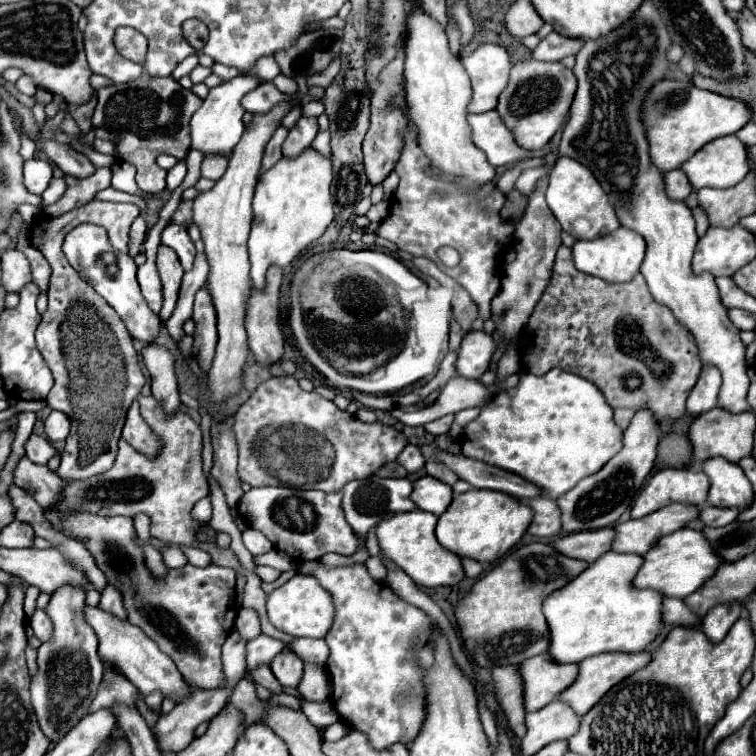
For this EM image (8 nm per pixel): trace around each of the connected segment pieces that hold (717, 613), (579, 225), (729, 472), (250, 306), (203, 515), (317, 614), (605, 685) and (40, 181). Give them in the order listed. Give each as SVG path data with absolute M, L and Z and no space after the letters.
M732 602L732 604L718 604L714 606L704 618L702 618L702 630L704 634L712 640L712 642L720 642L728 630L732 628L732 624L740 618L742 614L742 606L740 602Z
M562 156L556 160L556 164L550 172L546 200L548 200L552 214L560 222L562 230L568 232L570 236L574 236L576 240L600 238L608 232L614 232L620 226L616 220L616 212L614 212L612 204L608 202L606 192L600 188L600 182L592 176L592 172L588 172L588 168L584 168L580 162L572 160L572 158Z
M724 458L706 460L702 470L710 478L708 504L716 508L736 508L748 510L754 502L754 490L746 474L738 464L732 464Z
M268 268L266 276L266 288L264 292L252 292L248 294L246 304L246 332L248 332L248 348L254 352L258 364L270 366L282 358L284 352L284 338L278 324L278 296L280 296L280 284L282 284L282 270L280 268Z
M202 498L196 502L194 508L192 508L192 516L200 522L208 522L210 516L212 516L212 506L210 506L210 498Z
M296 574L284 586L276 588L266 600L266 610L268 610L270 622L278 630L292 634L296 638L300 636L324 638L332 628L332 622L336 616L336 606L332 604L330 592L322 588L312 576L304 576L304 574Z
M608 652L600 656L590 656L588 660L582 660L578 664L578 676L576 680L566 688L566 692L560 692L556 700L568 704L578 716L584 716L614 684L624 680L626 676L634 674L636 670L644 668L650 660L648 652L638 652L638 654L622 654L622 652Z
M40 158L24 162L24 186L32 194L42 194L52 178L52 166Z

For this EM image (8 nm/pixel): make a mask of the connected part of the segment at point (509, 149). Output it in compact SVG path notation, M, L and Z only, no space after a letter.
M490 110L484 114L468 114L468 124L472 128L472 142L486 154L492 166L504 166L520 158L532 156L540 158L544 150L528 152L514 142L512 132L504 126L502 118Z

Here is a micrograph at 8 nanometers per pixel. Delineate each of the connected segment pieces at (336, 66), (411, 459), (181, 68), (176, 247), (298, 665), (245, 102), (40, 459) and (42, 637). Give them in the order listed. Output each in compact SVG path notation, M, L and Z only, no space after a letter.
M336 56L336 60L332 60L332 64L330 64L324 72L320 72L320 76L314 76L314 78L312 78L312 84L326 88L326 86L336 78L338 72L340 72L340 58Z
M408 444L402 452L400 452L400 456L398 456L398 460L396 460L398 464L402 464L408 472L418 472L422 466L424 466L424 456L420 456L420 446L414 446L414 444Z
M192 54L192 56L188 56L188 58L184 58L176 68L174 68L174 72L172 72L172 76L176 78L176 80L180 80L182 76L186 76L186 74L190 74L192 72L192 68L198 64L198 56L196 54Z
M170 222L170 224L164 228L162 238L164 238L164 240L162 240L164 246L170 246L170 248L178 254L178 258L180 258L180 262L182 262L182 268L184 268L186 272L192 270L192 264L194 264L194 258L196 258L196 248L194 248L194 242L190 240L186 228L180 226L180 224Z
M284 648L270 662L270 668L278 678L278 682L282 686L292 686L292 688L296 688L302 678L302 666L304 662L294 652L290 652L290 648Z
M262 82L260 86L256 86L252 92L248 92L242 98L242 108L246 112L268 112L272 108L272 104L278 104L282 100L286 100L288 96L282 94L272 82Z
M32 434L30 440L26 442L26 456L34 462L34 464L48 464L50 458L58 456L60 452L42 436Z
M38 610L34 612L34 616L30 618L30 626L34 630L34 636L40 640L40 642L46 642L50 636L52 636L52 622L50 618L44 614L44 610Z

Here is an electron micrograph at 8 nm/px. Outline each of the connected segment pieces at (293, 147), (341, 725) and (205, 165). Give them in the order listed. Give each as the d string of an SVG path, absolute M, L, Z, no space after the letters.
M302 116L294 124L294 128L290 130L286 142L282 144L284 156L298 156L304 148L308 148L312 144L316 134L318 134L318 122L316 122L316 118Z
M336 722L324 730L324 740L340 740L348 730L350 726L346 722Z
M219 154L205 156L200 169L201 177L218 181L227 169L230 156L231 154L228 156L220 156Z

